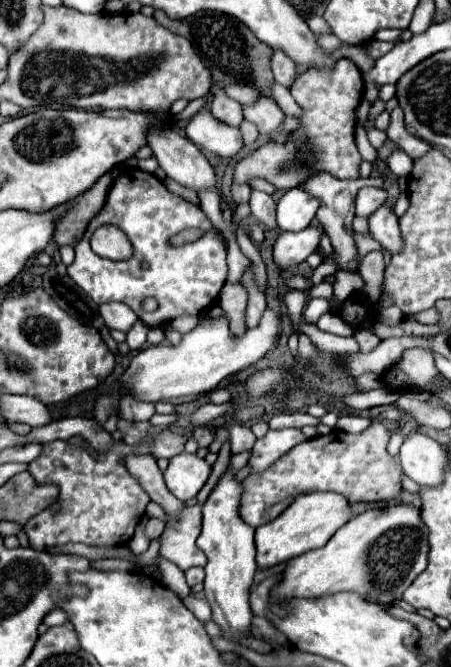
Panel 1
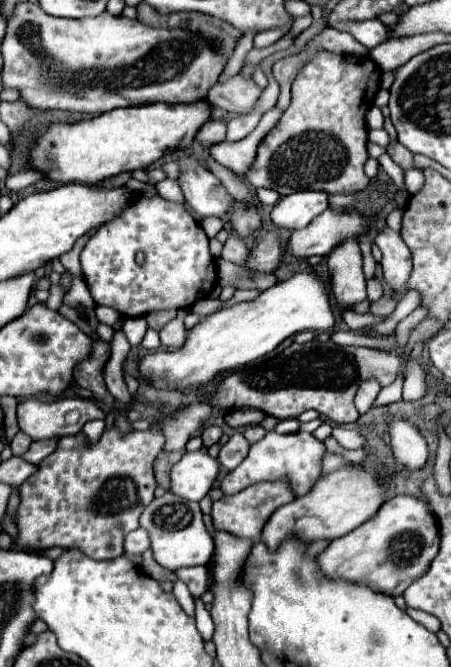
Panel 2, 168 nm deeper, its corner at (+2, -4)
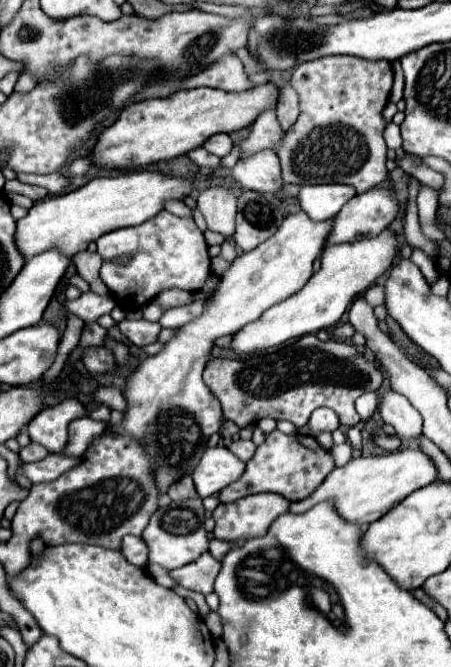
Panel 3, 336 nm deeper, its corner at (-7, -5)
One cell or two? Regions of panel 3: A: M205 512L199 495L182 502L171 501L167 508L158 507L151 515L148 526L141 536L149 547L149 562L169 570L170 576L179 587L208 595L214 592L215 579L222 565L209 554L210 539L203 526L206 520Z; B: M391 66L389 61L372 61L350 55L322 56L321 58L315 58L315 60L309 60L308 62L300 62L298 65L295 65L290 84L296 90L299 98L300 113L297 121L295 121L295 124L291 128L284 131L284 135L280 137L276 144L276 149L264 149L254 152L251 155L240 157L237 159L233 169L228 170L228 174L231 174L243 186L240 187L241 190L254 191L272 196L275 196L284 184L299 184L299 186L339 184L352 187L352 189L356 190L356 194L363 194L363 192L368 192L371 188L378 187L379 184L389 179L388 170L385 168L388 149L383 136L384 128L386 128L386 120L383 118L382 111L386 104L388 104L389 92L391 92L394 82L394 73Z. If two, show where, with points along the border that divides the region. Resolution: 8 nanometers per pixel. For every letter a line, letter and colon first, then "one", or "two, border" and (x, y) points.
A: two, border (208, 551), (193, 561), (170, 571)
B: two, border (274, 149), (275, 155), (279, 160), (281, 179), (284, 183)

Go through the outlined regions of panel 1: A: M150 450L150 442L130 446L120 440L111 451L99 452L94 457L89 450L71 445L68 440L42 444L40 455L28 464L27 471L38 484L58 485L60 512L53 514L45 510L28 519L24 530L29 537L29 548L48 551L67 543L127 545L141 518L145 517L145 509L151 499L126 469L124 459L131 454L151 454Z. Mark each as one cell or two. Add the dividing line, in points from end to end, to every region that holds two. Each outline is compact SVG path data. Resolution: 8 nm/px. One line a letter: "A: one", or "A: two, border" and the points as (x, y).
A: one

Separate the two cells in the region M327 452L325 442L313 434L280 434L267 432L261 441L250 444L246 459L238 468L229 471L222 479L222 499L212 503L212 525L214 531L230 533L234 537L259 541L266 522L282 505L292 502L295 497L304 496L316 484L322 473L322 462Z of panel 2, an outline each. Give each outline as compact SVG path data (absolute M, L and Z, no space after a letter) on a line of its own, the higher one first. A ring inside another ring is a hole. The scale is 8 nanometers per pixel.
M277 431L267 432L261 441L250 444L246 459L238 468L229 471L222 479L220 489L224 495L235 495L245 487L262 481L287 481L295 497L304 496L316 484L322 473L322 462L327 452L325 442L316 439L313 434L298 431L297 433L280 434Z
M262 481L245 487L235 495L224 495L222 499L212 503L212 525L214 531L230 533L234 537L259 541L266 522L282 505L295 499L294 492L287 481Z

